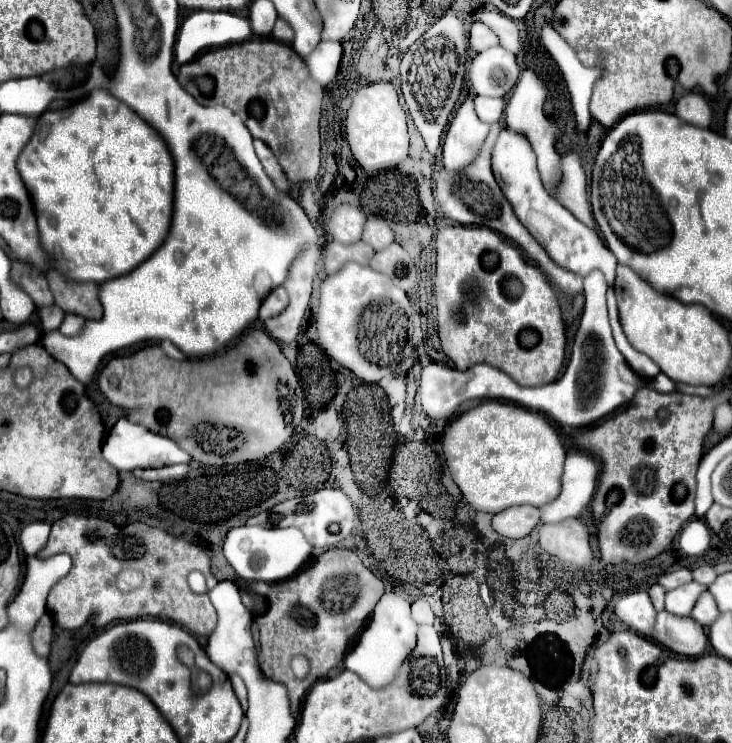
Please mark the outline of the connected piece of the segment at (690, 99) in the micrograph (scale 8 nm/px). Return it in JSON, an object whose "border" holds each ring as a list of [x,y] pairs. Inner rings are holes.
{"border":[[[688,93],[676,101],[674,115],[680,117],[684,123],[696,125],[696,127],[708,127],[712,119],[710,103],[702,93]]]}

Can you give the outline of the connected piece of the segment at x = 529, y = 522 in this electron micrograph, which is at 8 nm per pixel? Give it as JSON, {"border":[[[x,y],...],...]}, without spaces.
{"border":[[[532,505],[510,507],[502,513],[496,513],[492,519],[494,531],[510,539],[520,539],[520,537],[530,535],[538,523],[540,523],[540,509]]]}

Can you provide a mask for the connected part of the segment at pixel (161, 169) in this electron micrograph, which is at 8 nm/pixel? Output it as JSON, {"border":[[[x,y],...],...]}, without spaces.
{"border":[[[92,89],[88,99],[82,103],[76,103],[72,107],[66,107],[64,113],[58,117],[58,111],[44,111],[38,117],[36,131],[30,139],[30,143],[24,147],[24,153],[18,157],[18,171],[20,177],[32,195],[32,203],[36,209],[38,229],[40,229],[40,243],[48,251],[50,257],[54,257],[54,267],[68,275],[74,281],[92,281],[92,283],[104,283],[114,277],[122,277],[136,269],[142,261],[146,261],[166,239],[172,223],[172,201],[174,201],[174,159],[168,151],[166,141],[158,135],[158,131],[148,125],[142,117],[138,117],[126,103],[118,101],[110,91],[106,89]]]}

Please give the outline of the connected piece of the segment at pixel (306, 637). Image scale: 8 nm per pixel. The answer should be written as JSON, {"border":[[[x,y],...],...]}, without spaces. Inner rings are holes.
{"border":[[[330,549],[330,551],[314,557],[310,561],[310,565],[304,567],[292,579],[286,579],[286,581],[280,581],[280,583],[252,583],[250,589],[254,593],[262,595],[266,599],[266,603],[268,603],[264,613],[256,615],[256,619],[254,619],[254,623],[258,627],[256,641],[258,641],[258,647],[260,647],[260,665],[262,665],[260,669],[262,669],[262,673],[268,679],[286,685],[288,699],[290,699],[290,709],[292,709],[294,717],[298,717],[302,701],[304,701],[308,689],[318,679],[326,677],[326,673],[332,667],[342,663],[350,643],[364,629],[364,625],[366,625],[374,605],[384,595],[384,583],[370,569],[364,567],[364,563],[356,555],[356,551],[350,551],[350,549]],[[296,655],[304,655],[310,661],[310,673],[304,679],[294,679],[294,673],[290,669],[290,661]]]}

